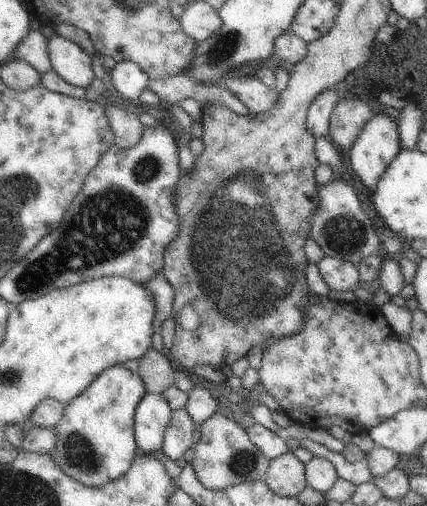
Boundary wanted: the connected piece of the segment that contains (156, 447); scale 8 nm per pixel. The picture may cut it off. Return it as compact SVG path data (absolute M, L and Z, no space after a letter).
M148 392L137 405L134 416L134 437L138 448L147 454L159 451L171 419L169 403L161 394Z

